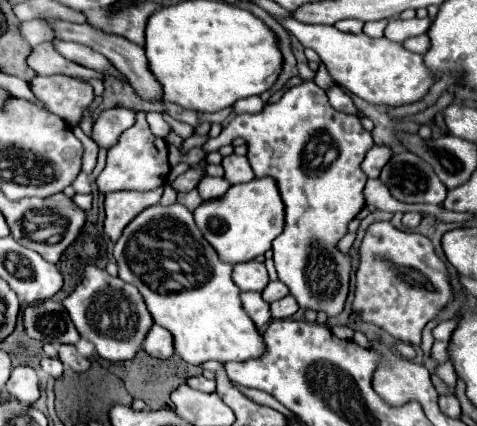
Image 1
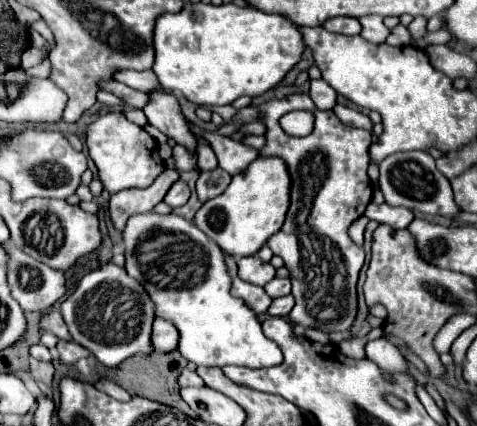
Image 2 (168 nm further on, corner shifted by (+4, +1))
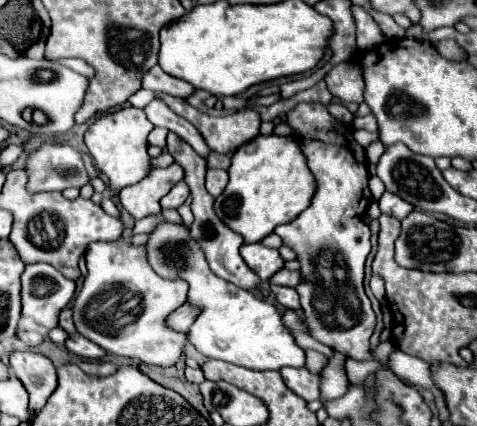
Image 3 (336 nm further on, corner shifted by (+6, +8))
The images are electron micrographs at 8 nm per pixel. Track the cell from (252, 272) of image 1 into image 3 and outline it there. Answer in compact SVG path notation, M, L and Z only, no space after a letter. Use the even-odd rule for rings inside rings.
M260 242L256 244L244 244L242 246L242 258L246 264L260 276L260 280L268 282L278 270L284 268L284 258L278 250L268 248Z

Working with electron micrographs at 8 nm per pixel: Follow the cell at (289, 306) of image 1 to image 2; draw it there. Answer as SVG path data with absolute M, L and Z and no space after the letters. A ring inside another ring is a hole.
M284 295L284 297L276 297L272 299L272 305L268 307L268 315L274 317L286 317L294 307L294 297L292 295Z

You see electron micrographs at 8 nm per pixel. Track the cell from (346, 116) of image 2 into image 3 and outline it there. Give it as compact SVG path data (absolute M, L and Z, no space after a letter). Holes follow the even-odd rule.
M372 114L362 116L362 118L354 118L354 128L364 128L364 130L370 130L370 132L378 132L378 124L376 124L376 118Z

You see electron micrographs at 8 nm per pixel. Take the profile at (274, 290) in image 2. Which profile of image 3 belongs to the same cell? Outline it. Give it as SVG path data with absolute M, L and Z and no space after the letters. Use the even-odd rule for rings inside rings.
M282 268L280 272L276 272L276 276L270 282L282 284L282 286L296 286L300 282L300 272L292 272L288 268Z

